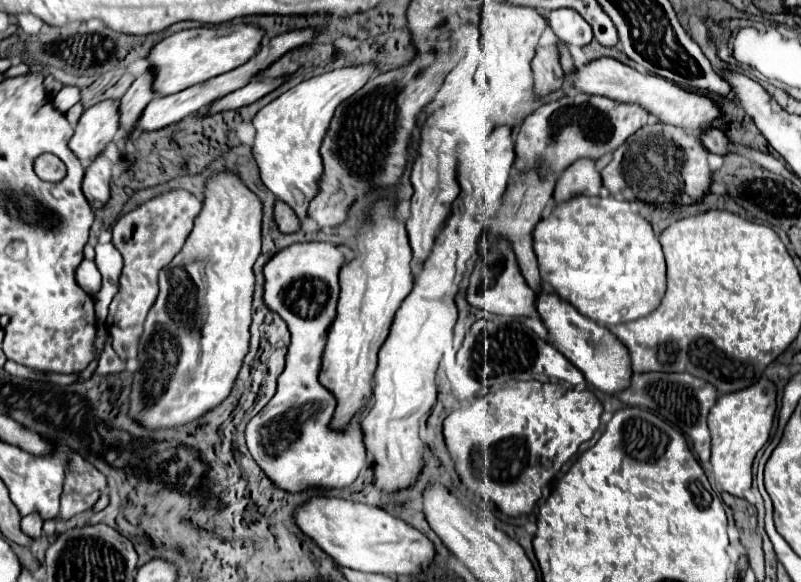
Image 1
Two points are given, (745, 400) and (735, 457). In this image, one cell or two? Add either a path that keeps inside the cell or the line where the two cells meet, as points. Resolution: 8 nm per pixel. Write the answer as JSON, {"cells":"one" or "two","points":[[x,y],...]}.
{"cells":"one","points":[[740,444],[738,456]]}

